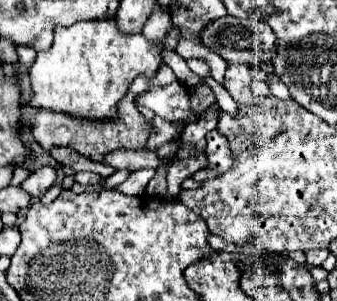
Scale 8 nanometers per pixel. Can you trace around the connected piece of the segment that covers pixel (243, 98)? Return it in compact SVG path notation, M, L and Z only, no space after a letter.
M232 63L226 67L224 75L224 89L234 97L236 103L252 103L254 91L252 91L252 67L244 63Z

